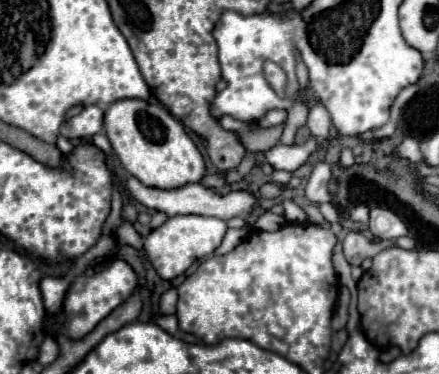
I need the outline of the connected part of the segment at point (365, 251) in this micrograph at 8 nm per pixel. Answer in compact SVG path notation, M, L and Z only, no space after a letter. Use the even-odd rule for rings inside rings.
M350 231L342 241L342 251L350 265L360 265L366 257L374 257L382 249L386 249L382 243L372 243L360 231Z

